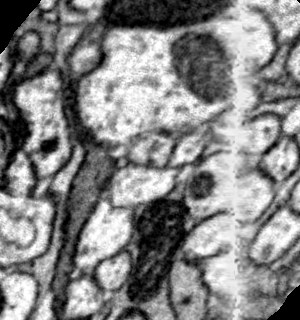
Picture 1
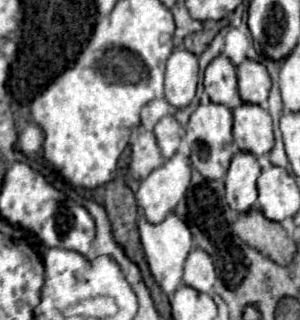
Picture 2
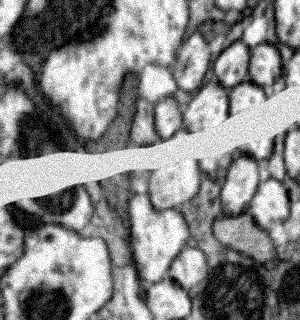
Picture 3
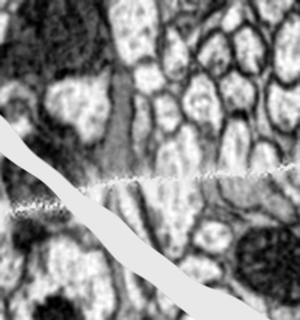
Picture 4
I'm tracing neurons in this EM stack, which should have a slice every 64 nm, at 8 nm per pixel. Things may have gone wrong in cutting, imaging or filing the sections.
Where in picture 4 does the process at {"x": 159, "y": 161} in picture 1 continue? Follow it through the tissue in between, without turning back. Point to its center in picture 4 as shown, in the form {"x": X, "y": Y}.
{"x": 142, "y": 127}

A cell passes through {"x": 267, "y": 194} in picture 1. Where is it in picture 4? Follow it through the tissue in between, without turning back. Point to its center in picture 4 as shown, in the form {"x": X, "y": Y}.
{"x": 238, "y": 93}

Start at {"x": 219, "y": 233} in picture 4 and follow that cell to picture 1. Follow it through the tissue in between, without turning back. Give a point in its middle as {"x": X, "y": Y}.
{"x": 110, "y": 275}

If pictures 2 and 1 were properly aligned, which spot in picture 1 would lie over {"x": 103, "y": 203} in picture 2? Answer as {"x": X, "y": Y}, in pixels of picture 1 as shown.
{"x": 93, "y": 153}

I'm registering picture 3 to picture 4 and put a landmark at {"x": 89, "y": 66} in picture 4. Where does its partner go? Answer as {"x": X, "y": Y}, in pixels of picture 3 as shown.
{"x": 94, "y": 45}

